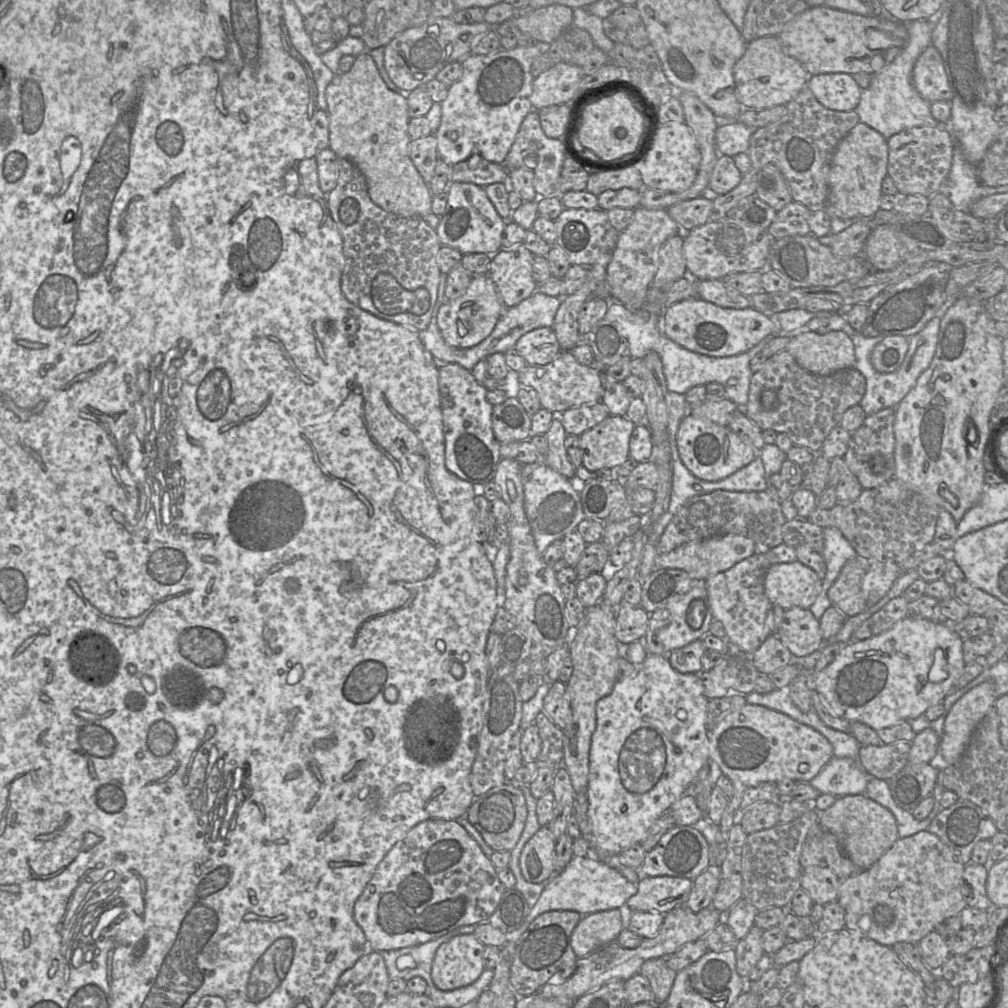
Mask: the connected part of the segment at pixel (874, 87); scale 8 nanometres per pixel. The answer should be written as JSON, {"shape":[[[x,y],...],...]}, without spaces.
{"shape":[[[941,8],[936,14],[927,19],[903,22],[908,32],[908,42],[892,62],[872,74],[870,85],[861,92],[860,102],[855,109],[860,122],[878,131],[886,139],[913,127],[930,126],[945,128],[947,126],[946,123],[940,123],[934,119],[931,114],[930,103],[920,96],[912,83],[914,65],[921,53],[928,46],[932,45],[932,31],[940,16]]]}

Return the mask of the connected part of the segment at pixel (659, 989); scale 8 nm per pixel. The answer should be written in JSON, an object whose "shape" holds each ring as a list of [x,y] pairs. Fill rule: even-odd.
{"shape":[[[653,958],[642,964],[639,974],[649,981],[654,993],[654,1004],[663,1006],[669,997],[677,972],[667,966],[665,958]]]}

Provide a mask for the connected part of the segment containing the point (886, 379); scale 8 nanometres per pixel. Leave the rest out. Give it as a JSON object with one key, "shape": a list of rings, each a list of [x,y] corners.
{"shape":[[[948,305],[939,310],[937,315],[920,332],[909,337],[909,347],[906,356],[902,364],[894,372],[880,373],[874,369],[870,361],[874,347],[886,336],[865,337],[857,332],[851,337],[856,357],[854,368],[859,370],[866,379],[866,392],[859,403],[866,415],[875,414],[885,408],[896,408],[915,386],[919,376],[929,367],[935,355],[940,323],[947,309]]]}

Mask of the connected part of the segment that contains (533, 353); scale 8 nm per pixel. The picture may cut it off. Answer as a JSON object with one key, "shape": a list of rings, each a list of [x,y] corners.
{"shape":[[[552,327],[527,332],[518,339],[515,348],[528,365],[548,364],[562,351]]]}

